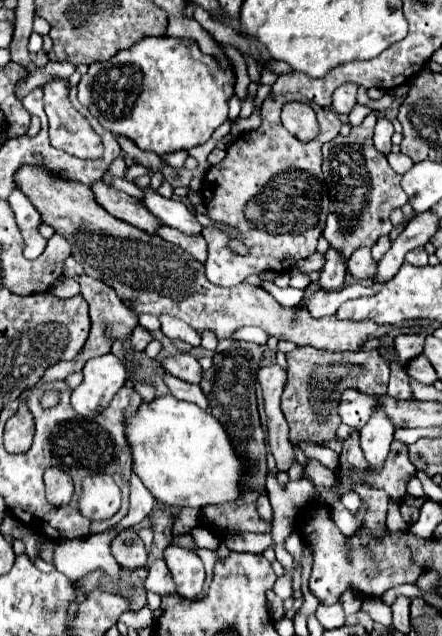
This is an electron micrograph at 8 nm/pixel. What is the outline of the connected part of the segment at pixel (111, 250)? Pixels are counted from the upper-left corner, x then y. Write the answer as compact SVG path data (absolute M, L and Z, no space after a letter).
M22 166L16 172L16 184L32 200L36 210L42 214L42 220L56 228L72 244L72 256L80 260L84 272L92 278L110 284L116 290L122 302L132 300L134 312L148 312L154 316L168 314L176 316L198 332L206 328L214 330L218 338L228 338L234 330L242 326L258 326L276 336L278 340L288 340L298 346L314 346L330 352L362 350L364 342L392 334L398 328L406 326L426 326L426 320L410 320L396 326L376 324L374 320L340 320L336 316L314 318L302 306L286 308L278 304L272 294L260 286L250 286L240 282L234 288L220 288L208 282L204 276L204 266L194 260L182 248L162 240L160 236L150 236L130 224L110 216L94 198L90 186L80 182L70 182L52 176L38 166Z

